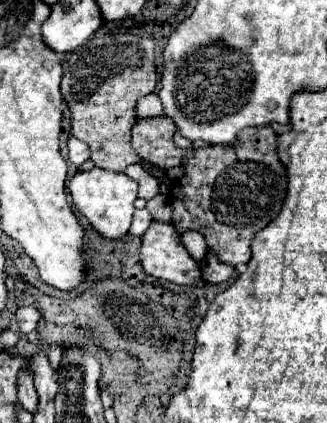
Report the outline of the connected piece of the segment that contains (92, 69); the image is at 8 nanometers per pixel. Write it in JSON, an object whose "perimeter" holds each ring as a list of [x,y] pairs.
{"perimeter":[[[130,33],[96,37],[68,55],[68,69],[62,77],[62,97],[72,111],[72,135],[92,149],[92,161],[100,169],[122,173],[128,165],[140,163],[142,157],[132,147],[132,127],[136,123],[136,101],[156,89],[158,77],[154,67],[154,41]]]}

